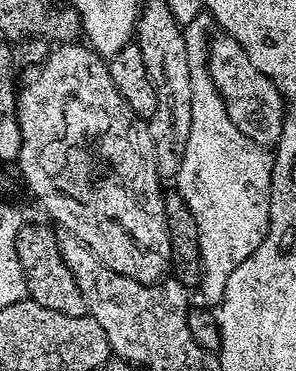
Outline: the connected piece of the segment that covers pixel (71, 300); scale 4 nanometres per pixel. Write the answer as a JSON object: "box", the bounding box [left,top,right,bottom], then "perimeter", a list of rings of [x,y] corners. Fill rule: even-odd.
{"box":[17,222,88,317],"perimeter":[[[24,222],[17,233],[17,261],[23,270],[27,293],[33,301],[37,301],[37,305],[45,305],[45,309],[53,309],[69,317],[81,317],[88,314],[87,302],[85,297],[81,297],[81,289],[73,273],[69,273],[69,265],[65,265],[61,257],[56,228],[51,227],[43,223]]]}

